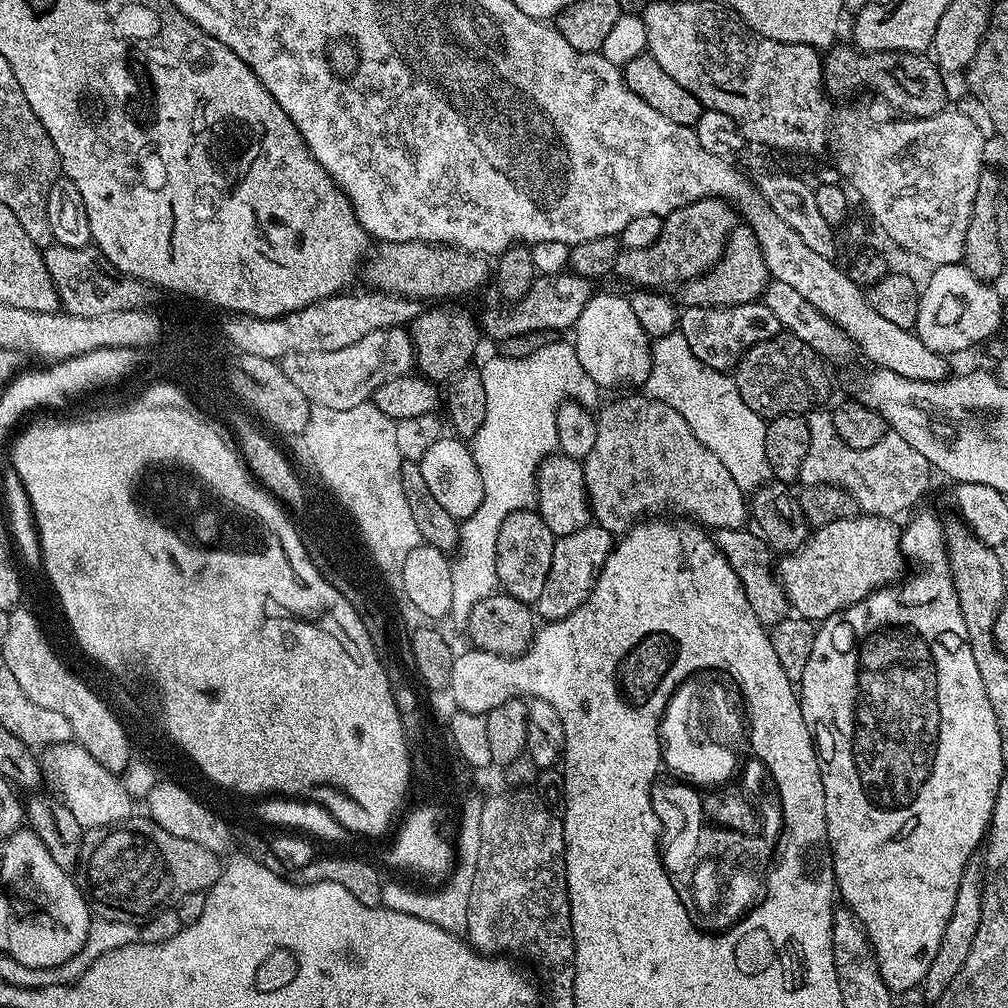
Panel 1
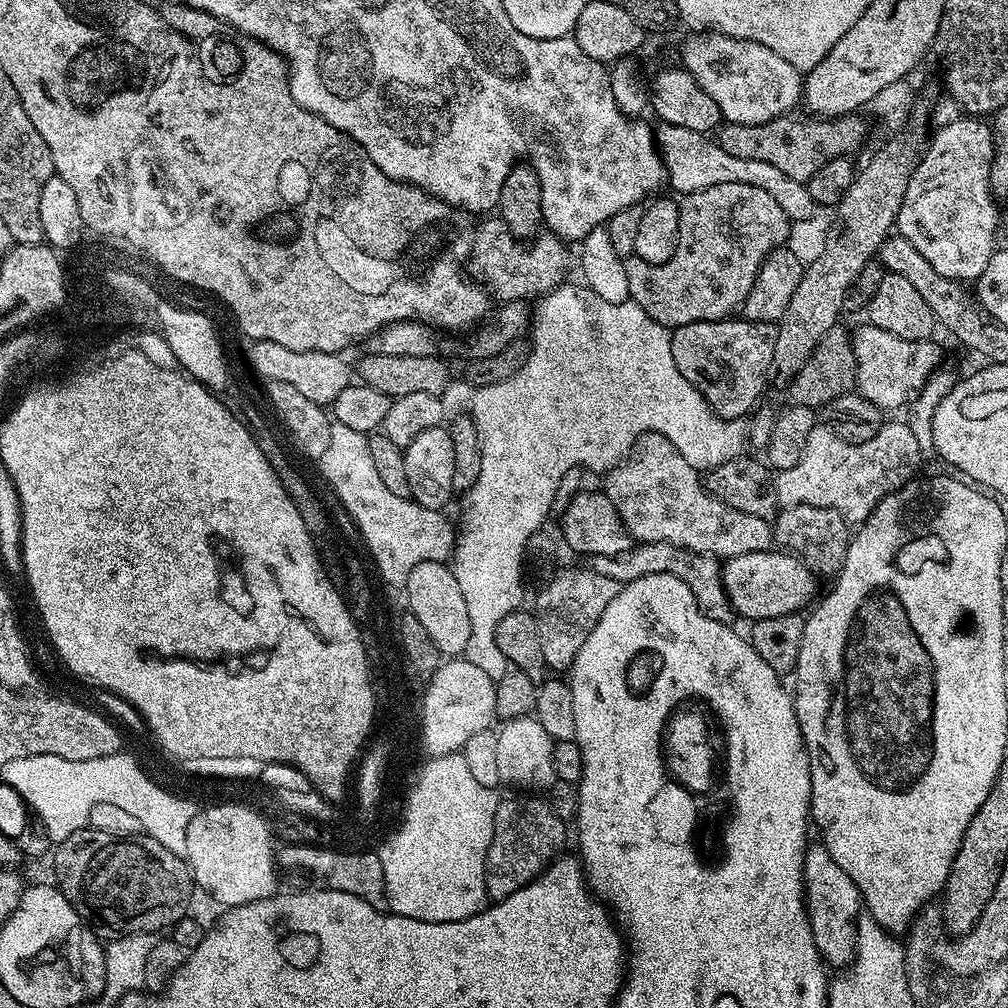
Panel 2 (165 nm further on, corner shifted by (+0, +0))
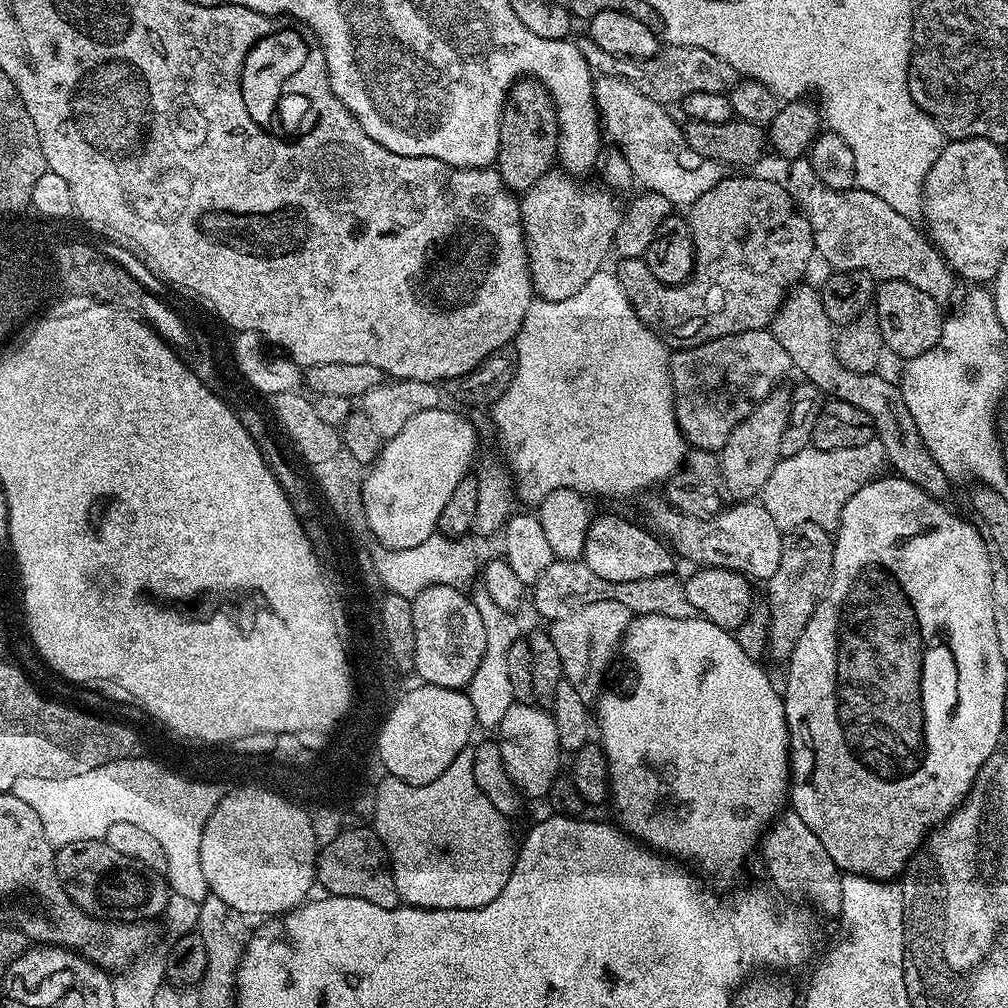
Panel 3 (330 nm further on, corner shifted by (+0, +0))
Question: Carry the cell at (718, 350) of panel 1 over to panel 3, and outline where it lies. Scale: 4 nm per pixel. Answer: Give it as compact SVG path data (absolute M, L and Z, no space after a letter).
M759 328L730 334L713 340L702 340L691 346L680 346L671 353L668 365L672 375L672 390L676 398L676 421L685 441L693 449L719 453L726 446L734 428L742 423L761 400L773 394L776 383L793 367L794 361L774 338L771 331Z

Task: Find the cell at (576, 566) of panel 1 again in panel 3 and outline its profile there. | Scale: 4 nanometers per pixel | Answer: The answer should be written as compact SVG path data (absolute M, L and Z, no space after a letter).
M613 599L581 604L551 621L550 635L558 650L558 658L562 658L564 680L577 686L598 683L603 678L612 655L621 647L624 631L628 629L629 623L628 608Z

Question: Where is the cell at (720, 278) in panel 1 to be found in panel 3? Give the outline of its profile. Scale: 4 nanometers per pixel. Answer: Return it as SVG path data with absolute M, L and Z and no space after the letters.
M801 282L784 297L770 331L774 338L778 338L782 350L786 350L788 357L794 361L795 371L800 371L807 383L818 386L825 397L850 402L850 406L858 406L858 410L866 410L866 414L870 414L875 435L882 442L888 455L887 463L895 475L917 484L937 498L943 497L943 492L950 487L948 475L934 462L930 450L926 450L918 434L918 426L914 426L914 418L910 418L910 410L906 410L899 387L881 374L851 372L842 366L836 357L837 333L823 309L821 293L813 285Z

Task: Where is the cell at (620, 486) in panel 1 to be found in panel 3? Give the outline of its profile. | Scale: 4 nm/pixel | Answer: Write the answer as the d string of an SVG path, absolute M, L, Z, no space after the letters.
M652 496L644 504L644 512L648 515L647 523L659 533L677 557L685 556L693 560L696 566L729 568L731 572L741 572L752 582L767 582L778 570L778 562L782 562L785 542L782 529L774 522L774 518L770 518L763 503L736 502L731 506L733 508L707 520L704 516L679 512L671 508L662 497Z

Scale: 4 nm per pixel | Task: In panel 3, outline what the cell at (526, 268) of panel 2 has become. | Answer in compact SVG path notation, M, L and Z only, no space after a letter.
M553 170L542 178L538 178L538 182L529 192L523 193L520 200L520 225L524 228L524 245L528 247L528 273L532 275L532 291L539 299L558 302L559 300L570 298L574 294L578 294L578 290L582 290L582 286L586 286L586 282L590 282L590 278L594 278L594 274L605 267L604 259L607 258L608 252L610 256L610 253L613 251L612 239L618 230L622 208L621 205L616 205L615 198L617 197L611 191L605 190L603 187L600 188L587 188L584 182L573 178L569 173L563 170Z

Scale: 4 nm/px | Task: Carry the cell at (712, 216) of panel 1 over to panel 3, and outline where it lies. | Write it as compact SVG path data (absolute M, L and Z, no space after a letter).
M728 174L718 182L718 186L706 190L706 194L702 194L702 198L698 198L691 204L687 209L686 219L692 231L692 241L696 251L696 267L693 268L691 276L683 284L663 284L658 282L658 278L654 278L654 274L650 274L648 264L642 258L638 260L621 259L619 261L620 265L615 265L616 277L622 282L622 290L626 290L626 298L630 298L630 306L634 306L638 318L645 326L652 329L657 336L668 342L673 342L672 340L680 340L676 342L699 342L722 338L730 334L738 334L746 330L767 329L781 304L783 304L784 297L805 279L805 272L814 255L811 224L793 202L787 187L783 183L775 184L774 181L767 180L764 176L732 176L732 174Z

